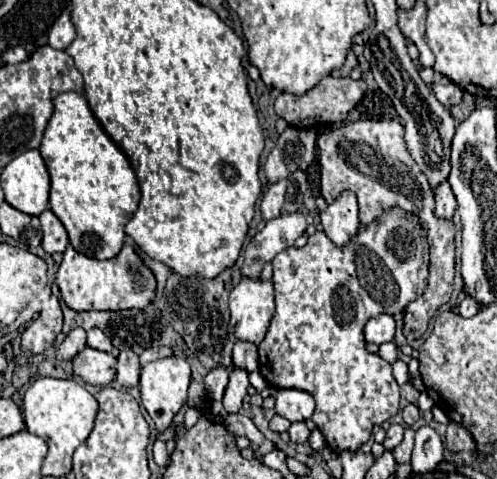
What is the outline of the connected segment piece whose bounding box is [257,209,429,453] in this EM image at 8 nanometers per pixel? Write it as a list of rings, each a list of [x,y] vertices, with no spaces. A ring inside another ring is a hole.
[[[391,209],[387,213],[383,213],[377,221],[373,221],[369,227],[361,227],[357,237],[349,241],[349,245],[345,247],[335,247],[331,243],[331,239],[317,231],[307,239],[307,245],[297,249],[297,247],[289,247],[285,251],[281,251],[275,259],[273,259],[273,287],[275,287],[275,303],[277,303],[277,311],[275,317],[271,321],[271,327],[265,335],[265,339],[257,345],[259,347],[259,371],[265,377],[265,381],[277,389],[301,389],[307,391],[309,395],[313,395],[315,399],[315,411],[311,415],[311,421],[317,425],[317,429],[323,433],[327,447],[333,449],[335,453],[343,453],[343,451],[357,451],[371,435],[375,425],[383,425],[385,421],[389,421],[397,409],[399,409],[399,385],[391,373],[391,365],[387,361],[383,361],[379,355],[373,355],[365,349],[365,341],[363,341],[363,325],[371,319],[377,317],[381,313],[399,313],[405,309],[407,303],[415,301],[415,297],[419,297],[419,293],[423,293],[423,289],[427,287],[427,277],[429,277],[429,253],[427,253],[427,239],[425,233],[417,221],[417,217],[403,213],[401,209]]]

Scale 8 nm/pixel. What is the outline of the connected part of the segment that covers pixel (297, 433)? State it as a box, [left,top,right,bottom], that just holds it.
[289,423,309,443]

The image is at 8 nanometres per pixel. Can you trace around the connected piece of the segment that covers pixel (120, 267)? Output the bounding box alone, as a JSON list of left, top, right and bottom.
[55,245,157,311]

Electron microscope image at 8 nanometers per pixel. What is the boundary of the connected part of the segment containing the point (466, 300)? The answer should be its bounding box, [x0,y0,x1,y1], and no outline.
[459,297,479,317]

